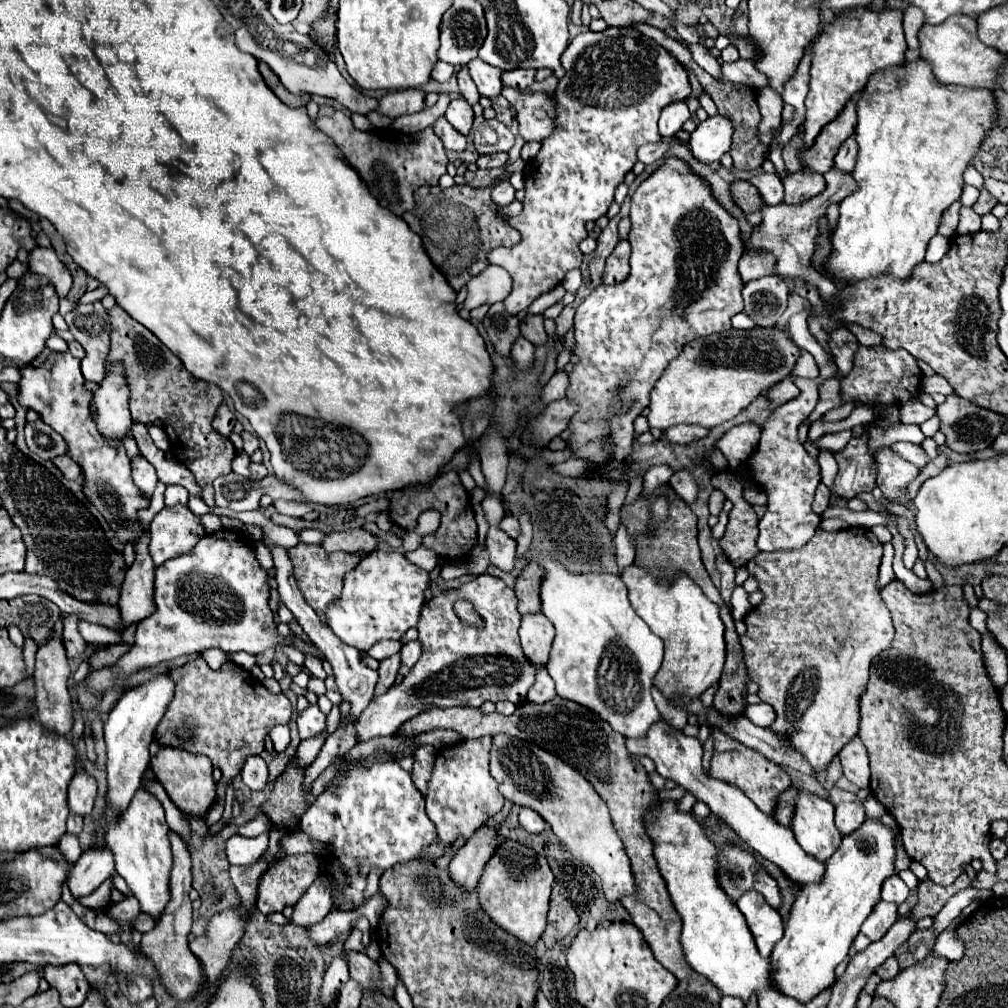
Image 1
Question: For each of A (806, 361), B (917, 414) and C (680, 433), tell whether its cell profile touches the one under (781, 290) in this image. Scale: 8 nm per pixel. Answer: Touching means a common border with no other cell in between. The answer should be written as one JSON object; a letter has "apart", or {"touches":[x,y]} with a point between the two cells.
{"A":"apart","B":"apart","C":"apart"}

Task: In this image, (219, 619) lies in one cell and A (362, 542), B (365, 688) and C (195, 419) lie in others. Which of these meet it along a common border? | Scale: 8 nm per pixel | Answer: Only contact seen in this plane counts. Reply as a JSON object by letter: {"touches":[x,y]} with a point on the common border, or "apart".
{"A":"apart","B":{"touches":[321,652]},"C":"apart"}

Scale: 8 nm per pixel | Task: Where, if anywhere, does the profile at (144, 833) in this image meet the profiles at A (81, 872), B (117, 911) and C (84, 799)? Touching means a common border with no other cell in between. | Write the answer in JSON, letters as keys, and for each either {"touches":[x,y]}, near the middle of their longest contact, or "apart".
{"A":{"touches":[112,857]},"B":{"touches":[137,902]},"C":"apart"}

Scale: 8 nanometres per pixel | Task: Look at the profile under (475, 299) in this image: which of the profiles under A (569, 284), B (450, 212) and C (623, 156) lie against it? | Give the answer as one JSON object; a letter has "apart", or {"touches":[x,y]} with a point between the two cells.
{"A":"apart","B":{"touches":[476,274]},"C":{"touches":[509,274]}}

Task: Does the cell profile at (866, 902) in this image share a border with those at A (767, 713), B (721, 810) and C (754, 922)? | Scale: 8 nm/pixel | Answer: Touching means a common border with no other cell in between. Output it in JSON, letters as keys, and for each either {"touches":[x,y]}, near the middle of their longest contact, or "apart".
{"A":"apart","B":{"touches":[821,879]},"C":{"touches":[778,940]}}

